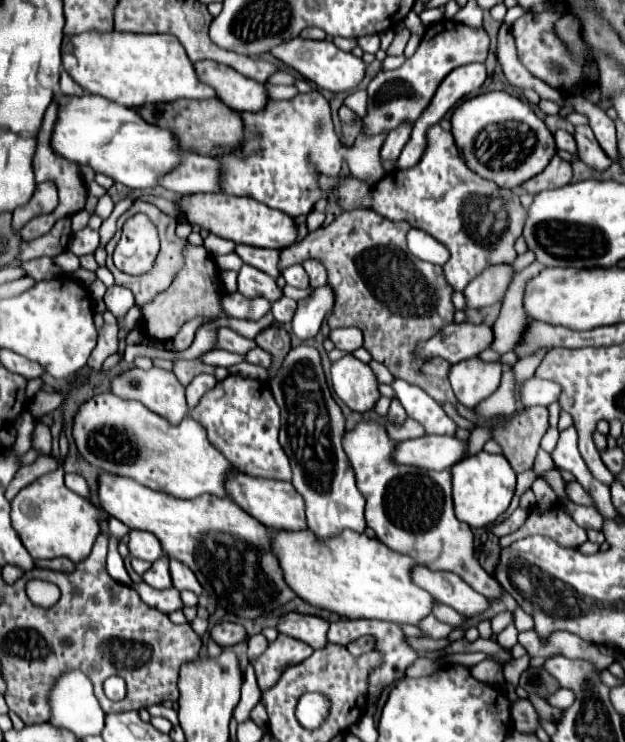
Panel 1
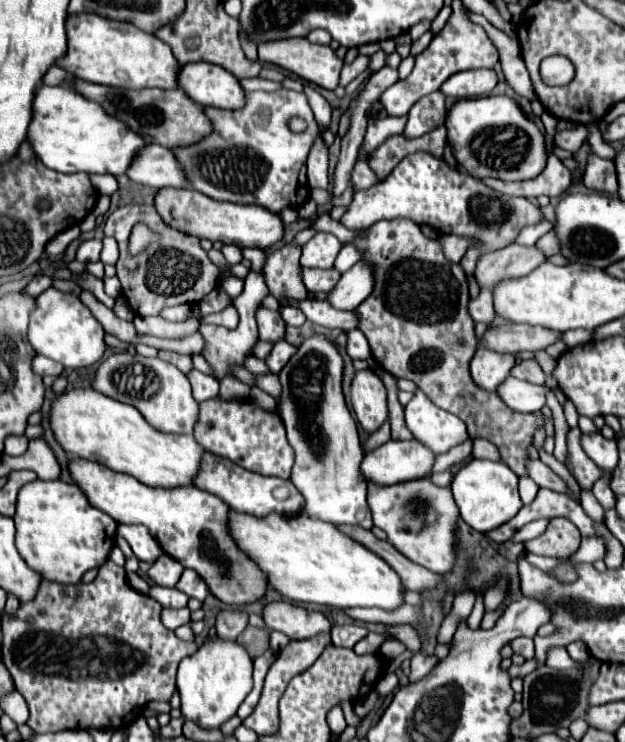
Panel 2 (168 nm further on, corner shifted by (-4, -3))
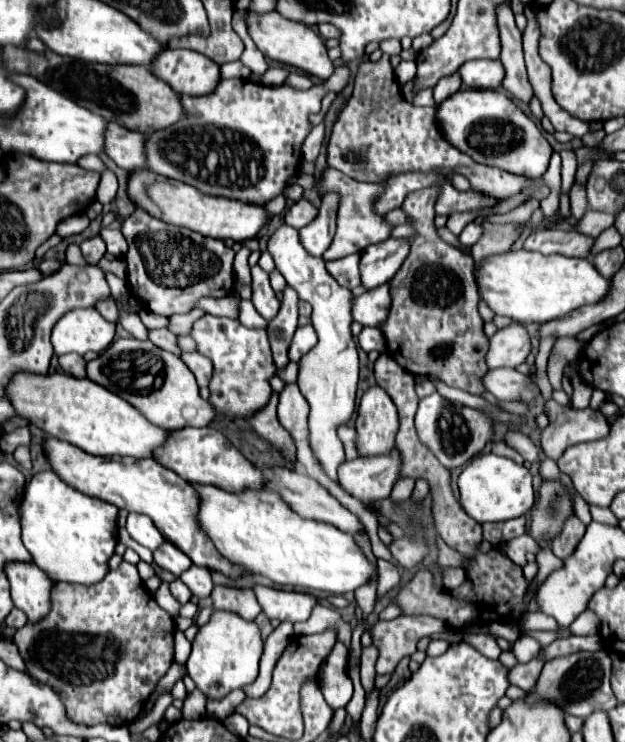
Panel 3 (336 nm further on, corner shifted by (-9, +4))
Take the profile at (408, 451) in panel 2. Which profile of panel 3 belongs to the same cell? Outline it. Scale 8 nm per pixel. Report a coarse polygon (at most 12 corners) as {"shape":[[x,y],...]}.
{"shape":[[400,455],[340,465],[338,485],[368,505],[390,495]]}

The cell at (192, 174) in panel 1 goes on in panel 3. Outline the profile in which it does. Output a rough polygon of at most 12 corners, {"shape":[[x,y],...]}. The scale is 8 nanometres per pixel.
{"shape":[[110,121],[104,153],[122,169],[146,169],[144,133]]}

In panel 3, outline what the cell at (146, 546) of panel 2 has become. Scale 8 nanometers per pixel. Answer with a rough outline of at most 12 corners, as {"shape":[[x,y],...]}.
{"shape":[[130,513],[126,529],[136,543],[158,549],[162,533],[146,515]]}

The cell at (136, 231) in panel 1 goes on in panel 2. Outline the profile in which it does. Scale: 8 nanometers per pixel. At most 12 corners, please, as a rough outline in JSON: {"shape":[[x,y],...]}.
{"shape":[[135,224],[129,236],[129,254],[145,252],[161,236]]}

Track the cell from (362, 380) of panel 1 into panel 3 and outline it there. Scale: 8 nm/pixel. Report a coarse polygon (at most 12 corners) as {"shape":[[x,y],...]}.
{"shape":[[382,387],[358,407],[360,457],[388,455],[398,413]]}

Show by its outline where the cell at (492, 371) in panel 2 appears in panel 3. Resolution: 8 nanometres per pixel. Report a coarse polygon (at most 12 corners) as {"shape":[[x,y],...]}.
{"shape":[[510,323],[490,339],[488,367],[524,363],[526,327]]}

